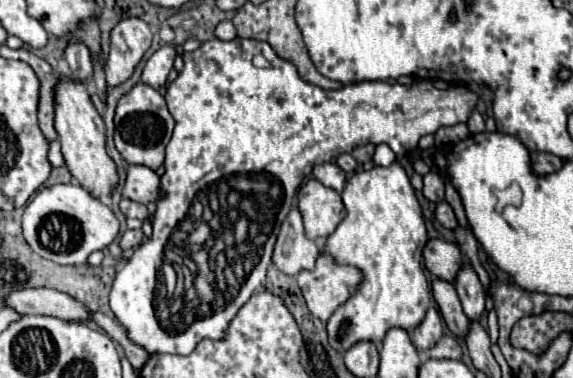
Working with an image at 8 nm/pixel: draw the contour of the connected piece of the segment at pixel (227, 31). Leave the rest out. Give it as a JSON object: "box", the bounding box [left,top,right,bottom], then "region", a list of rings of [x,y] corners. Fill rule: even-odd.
{"box":[216,20,236,40],"region":[[[228,20],[220,22],[220,24],[216,26],[216,38],[220,38],[220,40],[232,40],[232,38],[236,38],[236,28],[234,28],[234,24],[228,22]]]}

